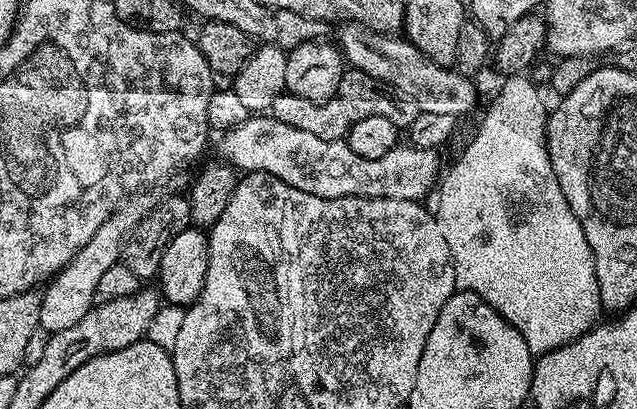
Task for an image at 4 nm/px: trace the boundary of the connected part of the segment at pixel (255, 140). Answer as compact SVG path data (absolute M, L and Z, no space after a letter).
M269 113L255 114L244 121L244 125L230 128L221 139L218 151L222 155L219 156L239 172L263 171L284 181L284 185L292 185L292 189L325 199L364 197L422 201L429 191L435 190L443 170L440 154L432 148L399 145L392 149L392 153L368 161L368 157L352 153L341 139L320 141L320 137L312 137L312 133L276 121Z

